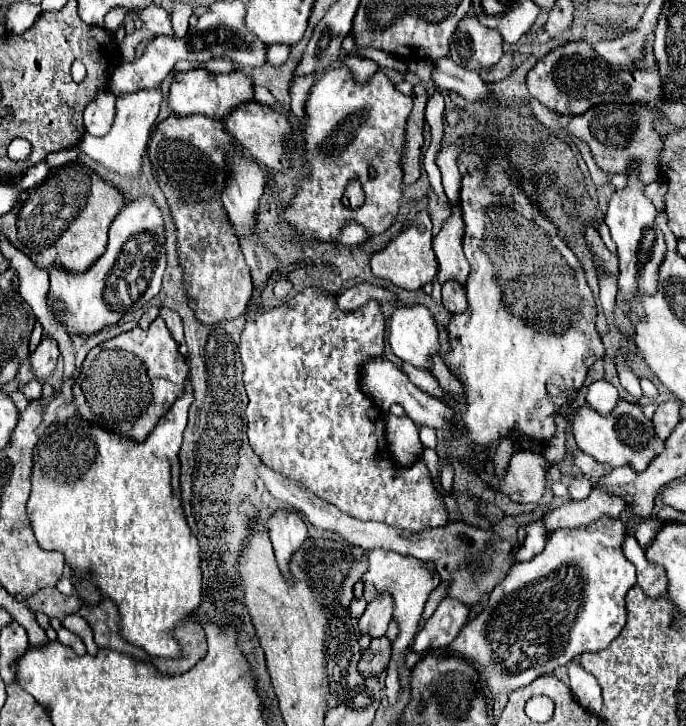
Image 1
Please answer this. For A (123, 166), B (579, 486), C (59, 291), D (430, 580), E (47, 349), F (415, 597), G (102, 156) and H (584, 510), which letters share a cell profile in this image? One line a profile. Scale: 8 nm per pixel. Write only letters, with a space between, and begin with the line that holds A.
A G
B
C
D F
E
H

